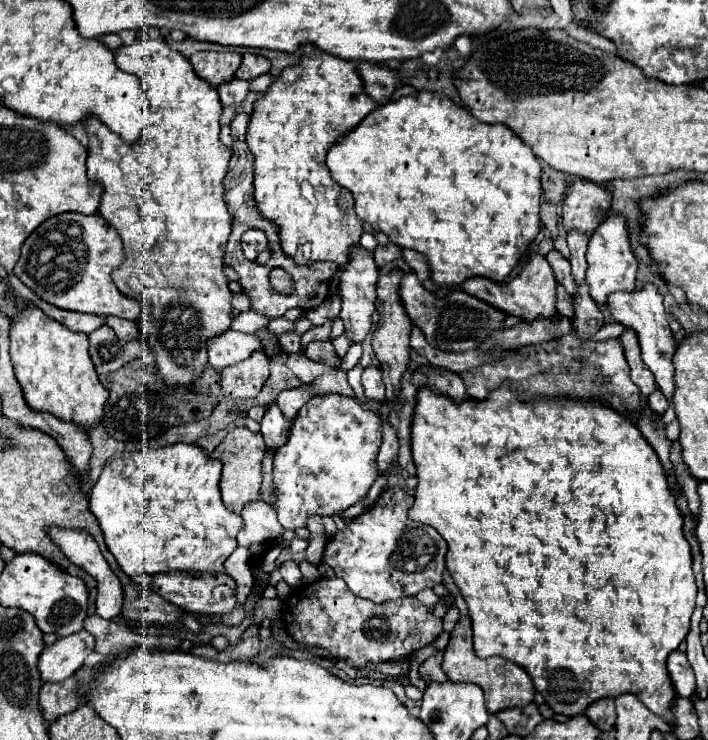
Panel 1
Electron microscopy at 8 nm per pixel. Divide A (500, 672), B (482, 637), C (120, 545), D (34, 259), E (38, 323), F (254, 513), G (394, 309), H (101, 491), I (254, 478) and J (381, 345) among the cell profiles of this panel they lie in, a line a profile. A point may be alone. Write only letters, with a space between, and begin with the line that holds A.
A
B
C H
D
E
F
G J
I

